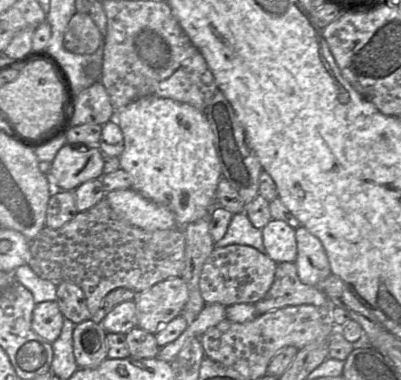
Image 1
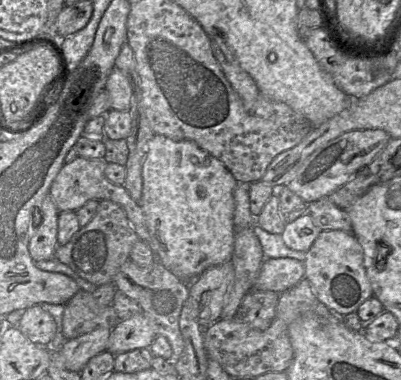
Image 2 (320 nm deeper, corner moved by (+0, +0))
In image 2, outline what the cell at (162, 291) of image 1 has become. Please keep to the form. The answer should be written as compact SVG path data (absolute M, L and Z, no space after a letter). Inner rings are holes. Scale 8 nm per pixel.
M144 312L120 321L112 328L107 351L114 355L140 348L150 348L156 333Z

